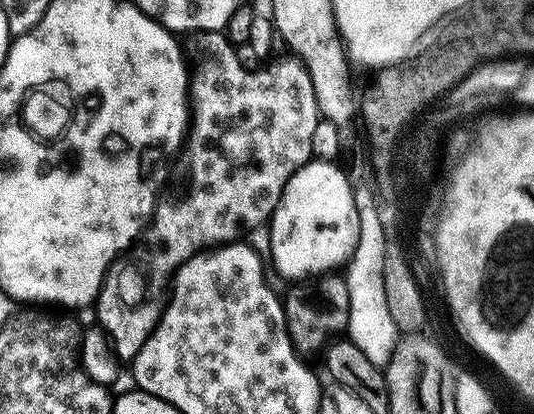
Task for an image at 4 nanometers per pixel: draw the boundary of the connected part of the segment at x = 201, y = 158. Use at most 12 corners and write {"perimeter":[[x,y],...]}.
{"perimeter":[[245,69],[191,73],[189,190],[105,272],[96,324],[132,362],[177,268],[272,218],[313,157],[315,87]]}

